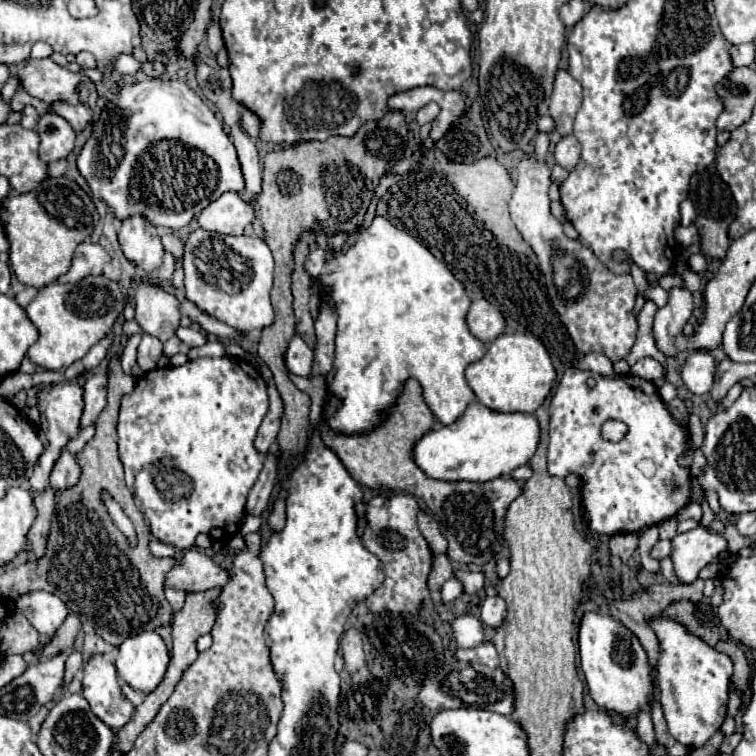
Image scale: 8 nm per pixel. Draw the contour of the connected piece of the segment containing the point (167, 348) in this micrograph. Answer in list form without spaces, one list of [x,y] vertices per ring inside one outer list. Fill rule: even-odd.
[[[172,336],[172,338],[164,344],[164,356],[166,356],[166,358],[170,358],[170,356],[174,356],[174,354],[178,354],[178,352],[188,354],[188,352],[190,352],[190,346],[188,346],[188,344],[184,344],[182,340],[178,340],[176,336]]]

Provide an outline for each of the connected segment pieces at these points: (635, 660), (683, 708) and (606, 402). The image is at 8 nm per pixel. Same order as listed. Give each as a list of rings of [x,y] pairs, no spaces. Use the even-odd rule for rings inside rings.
[[[590,612],[582,618],[580,634],[580,666],[586,676],[590,696],[598,708],[614,712],[622,718],[636,716],[644,706],[650,706],[654,700],[654,678],[648,656],[640,640],[622,624],[610,616]]]
[[[652,618],[650,626],[660,642],[660,658],[656,664],[658,700],[662,704],[670,734],[688,748],[704,746],[704,742],[720,730],[726,718],[732,660],[702,642],[702,638],[690,634],[686,626],[682,626],[674,618]]]
[[[568,368],[550,402],[548,474],[560,478],[574,474],[582,480],[582,504],[592,532],[606,536],[634,534],[674,518],[690,502],[690,470],[678,464],[678,458],[682,458],[688,450],[688,438],[688,426],[672,418],[670,408],[660,398],[654,382],[634,374],[602,376],[590,370]],[[588,378],[596,380],[594,388],[586,384]],[[606,420],[618,420],[628,426],[628,432],[620,442],[606,442],[602,438],[602,424]]]

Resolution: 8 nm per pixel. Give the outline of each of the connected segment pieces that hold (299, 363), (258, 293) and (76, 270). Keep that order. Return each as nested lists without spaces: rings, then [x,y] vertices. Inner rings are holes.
[[[294,336],[288,344],[286,352],[286,366],[292,374],[296,376],[310,376],[312,362],[314,362],[314,352],[306,346],[306,342],[300,336]]]
[[[198,228],[186,240],[186,248],[184,248],[186,298],[194,302],[202,312],[232,326],[234,330],[248,334],[252,330],[264,330],[274,322],[274,310],[270,304],[272,272],[274,272],[274,260],[272,260],[270,248],[258,236],[222,236],[222,234],[206,232]]]
[[[82,242],[76,252],[74,252],[74,260],[72,260],[72,268],[68,274],[60,276],[58,282],[66,284],[66,282],[80,282],[86,276],[100,276],[102,268],[110,262],[110,254],[100,246],[100,244],[92,244],[92,242]]]

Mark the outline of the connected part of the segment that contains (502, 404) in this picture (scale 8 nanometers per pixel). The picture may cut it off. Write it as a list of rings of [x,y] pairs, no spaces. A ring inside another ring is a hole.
[[[502,334],[490,346],[484,358],[466,368],[466,380],[476,394],[476,400],[498,412],[528,412],[534,414],[550,394],[556,370],[544,344],[532,334]]]

